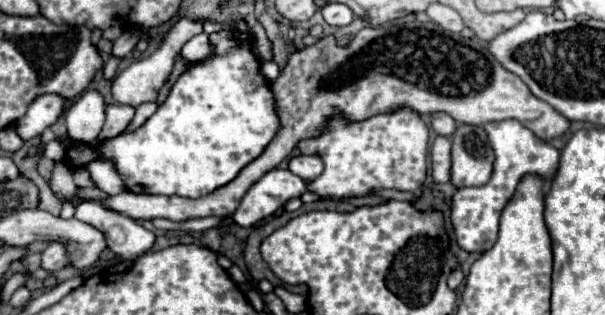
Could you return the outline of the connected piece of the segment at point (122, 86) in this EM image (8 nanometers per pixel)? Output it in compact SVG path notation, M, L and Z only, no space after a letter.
M180 16L178 20L172 22L172 26L168 28L168 34L164 36L162 44L148 56L148 58L142 58L142 60L134 60L128 68L124 68L120 74L114 76L112 80L112 96L116 102L120 104L128 104L128 106L140 106L144 102L154 102L156 96L158 96L158 90L162 88L162 84L168 80L170 72L172 72L172 66L174 66L174 60L176 56L180 54L180 48L196 34L202 32L202 22L194 22L194 20L188 20L184 16Z

